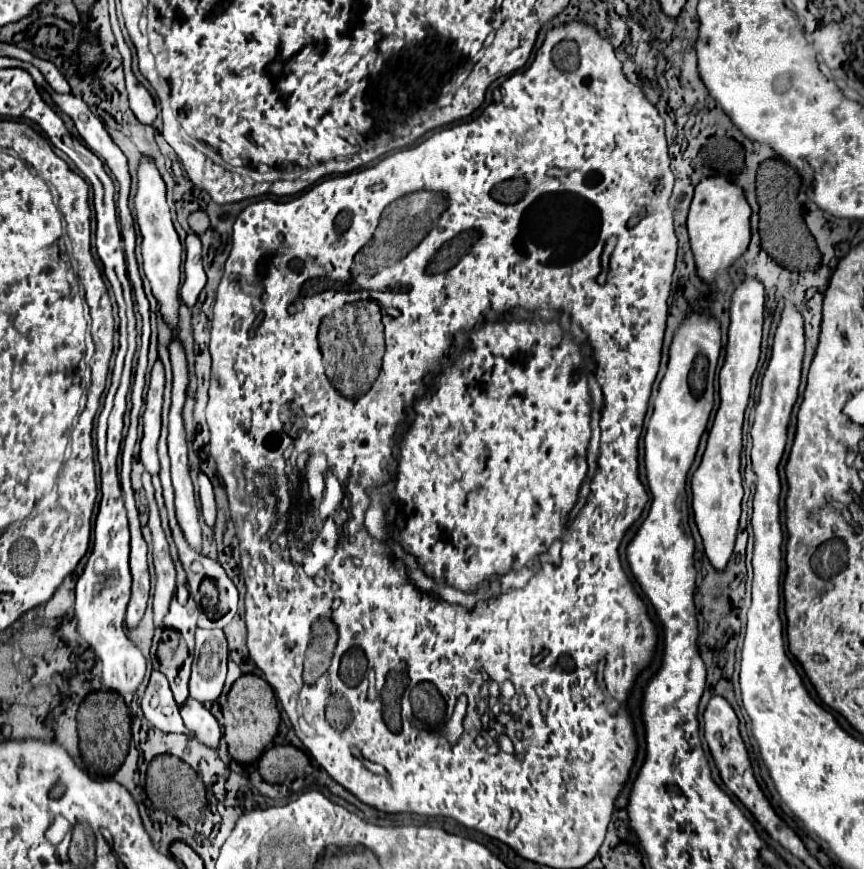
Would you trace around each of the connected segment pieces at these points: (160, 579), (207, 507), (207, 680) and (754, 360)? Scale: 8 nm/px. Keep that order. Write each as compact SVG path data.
M142 475L146 499L148 499L148 509L150 509L150 521L148 527L152 531L152 561L154 561L154 571L156 571L156 587L154 587L154 625L162 627L162 619L168 613L168 605L172 599L172 593L176 589L176 569L168 553L168 541L166 535L160 527L160 515L158 507L154 501L154 487L150 481L150 475Z
M200 473L198 475L198 495L200 495L200 505L202 505L202 515L208 527L214 527L216 523L216 501L214 501L214 491L210 479Z
M196 629L196 651L190 675L190 697L200 703L216 701L226 679L228 645L220 629Z
M746 277L742 285L732 293L730 303L730 329L726 357L720 371L720 409L716 413L708 445L700 467L692 475L692 509L694 521L700 531L704 553L716 571L724 571L736 543L740 503L742 503L742 477L740 477L740 453L742 453L742 421L744 409L750 399L750 379L756 371L760 357L762 321L764 321L764 285L756 277Z

